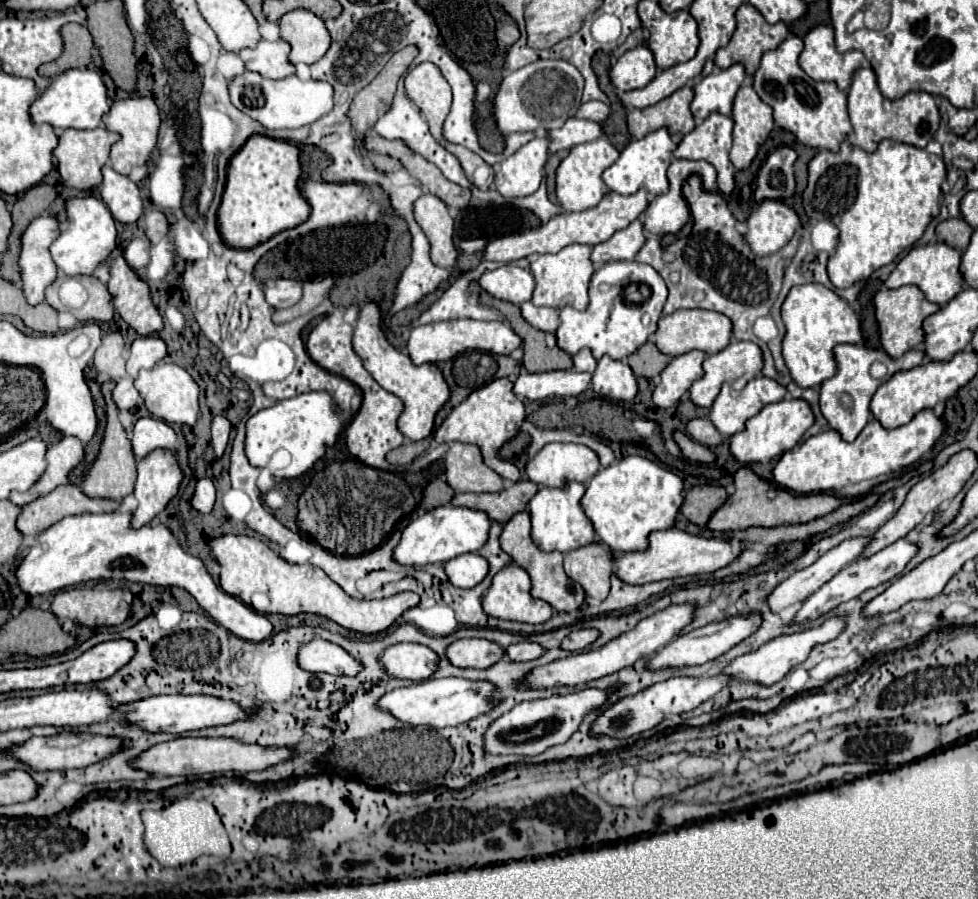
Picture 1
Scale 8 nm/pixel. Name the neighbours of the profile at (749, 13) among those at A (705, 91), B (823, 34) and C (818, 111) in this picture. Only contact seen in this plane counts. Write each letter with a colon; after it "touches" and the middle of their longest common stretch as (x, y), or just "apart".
A: touches (735, 63)
B: apart
C: touches (766, 51)

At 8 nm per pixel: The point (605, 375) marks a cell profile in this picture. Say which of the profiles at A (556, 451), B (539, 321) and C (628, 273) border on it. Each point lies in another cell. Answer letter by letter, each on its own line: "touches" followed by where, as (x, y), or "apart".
A: apart
B: apart
C: touches (612, 358)

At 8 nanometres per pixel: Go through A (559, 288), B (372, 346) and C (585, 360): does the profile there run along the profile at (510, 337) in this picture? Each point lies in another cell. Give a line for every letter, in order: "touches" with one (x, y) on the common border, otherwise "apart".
A: apart
B: touches (414, 362)
C: apart

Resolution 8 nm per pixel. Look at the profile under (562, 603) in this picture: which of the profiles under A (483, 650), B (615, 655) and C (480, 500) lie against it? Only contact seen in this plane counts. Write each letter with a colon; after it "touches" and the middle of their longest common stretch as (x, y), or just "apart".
A: apart
B: apart
C: touches (516, 513)

